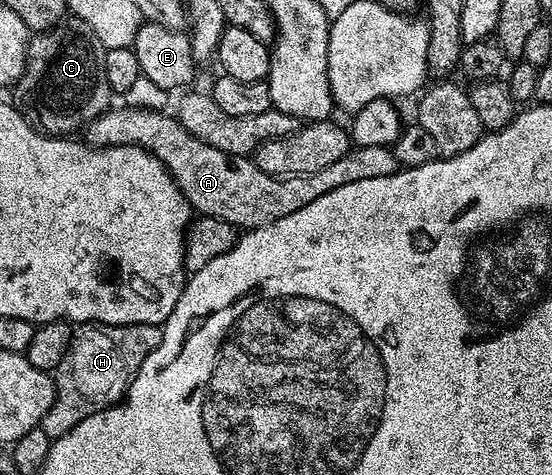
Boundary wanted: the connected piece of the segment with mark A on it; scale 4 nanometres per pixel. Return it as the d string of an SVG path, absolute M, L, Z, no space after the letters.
M112 109L89 123L86 141L93 147L138 145L147 149L166 166L197 214L217 217L240 231L266 227L306 207L306 203L314 203L314 199L334 191L338 184L338 169L334 165L307 177L277 179L266 175L251 156L235 157L220 151L202 139L192 137L175 116L167 117L156 109Z

